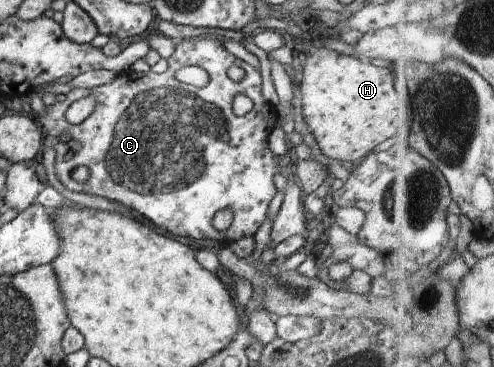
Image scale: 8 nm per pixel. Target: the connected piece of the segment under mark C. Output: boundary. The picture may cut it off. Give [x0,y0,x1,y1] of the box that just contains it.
[43,36,281,244]

